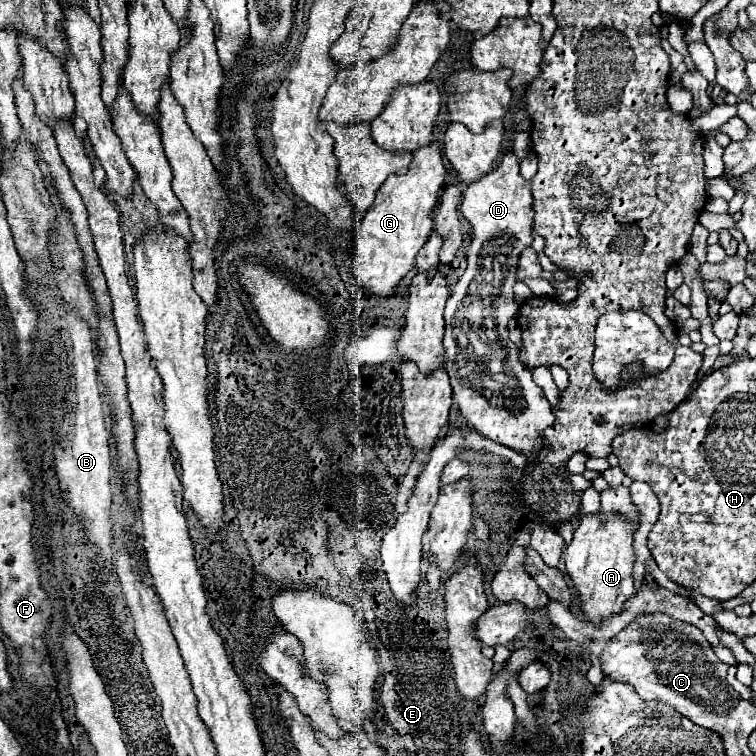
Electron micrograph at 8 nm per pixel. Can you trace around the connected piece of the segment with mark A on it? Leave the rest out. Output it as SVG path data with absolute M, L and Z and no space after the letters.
M626 487L608 489L600 493L602 509L598 515L584 515L580 519L578 529L574 531L574 541L566 547L566 573L572 581L572 593L578 597L580 613L590 623L602 623L610 615L622 613L626 599L636 595L632 583L632 567L634 567L634 549L632 549L632 531L640 523L640 515L636 513L630 491Z

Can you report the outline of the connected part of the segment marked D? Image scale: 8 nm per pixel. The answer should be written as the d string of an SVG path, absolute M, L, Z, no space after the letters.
M510 139L498 165L482 179L470 183L464 191L460 213L470 223L472 241L466 249L468 267L454 285L452 295L446 303L444 349L446 349L446 373L450 377L454 401L460 407L460 413L468 419L468 423L476 431L484 433L484 437L500 445L506 445L514 451L528 451L536 455L544 447L544 439L540 437L540 433L554 423L554 415L542 389L532 381L530 369L526 369L518 361L516 345L508 339L508 321L514 319L518 313L518 305L514 303L512 293L512 287L516 283L516 261L520 253L532 243L532 217L534 217L530 183L520 177L518 169L520 161L512 151Z

